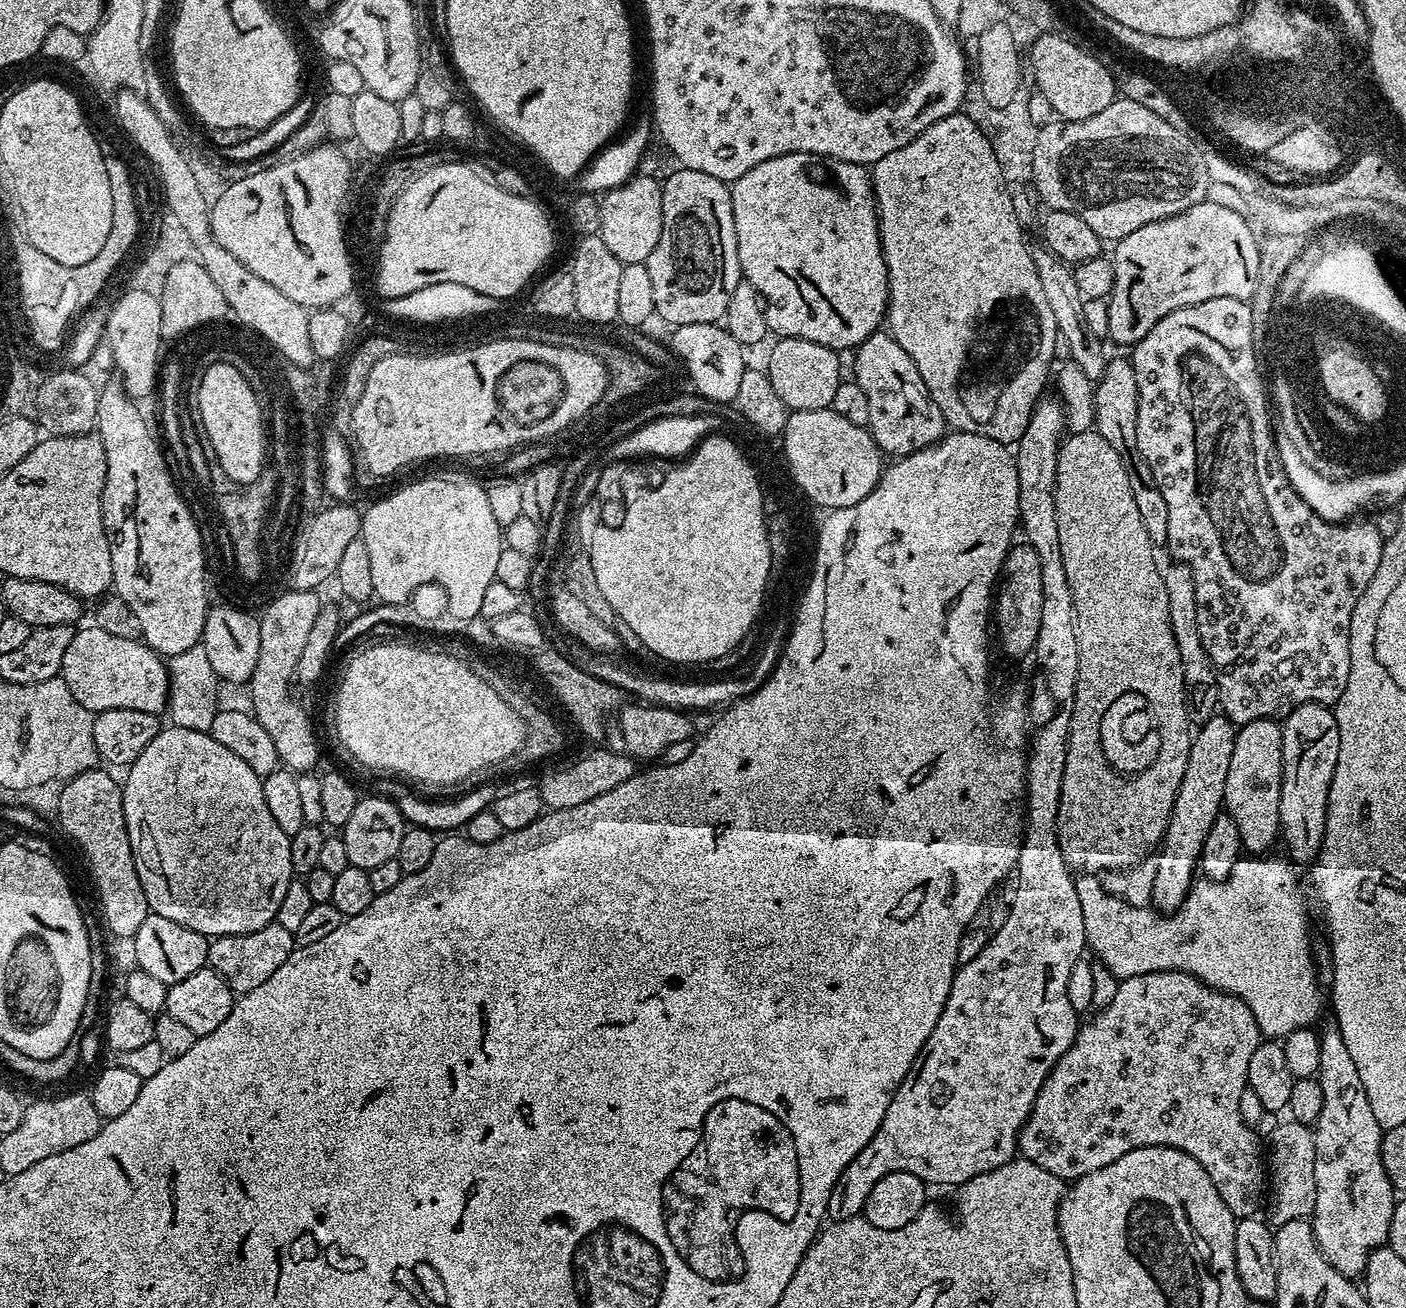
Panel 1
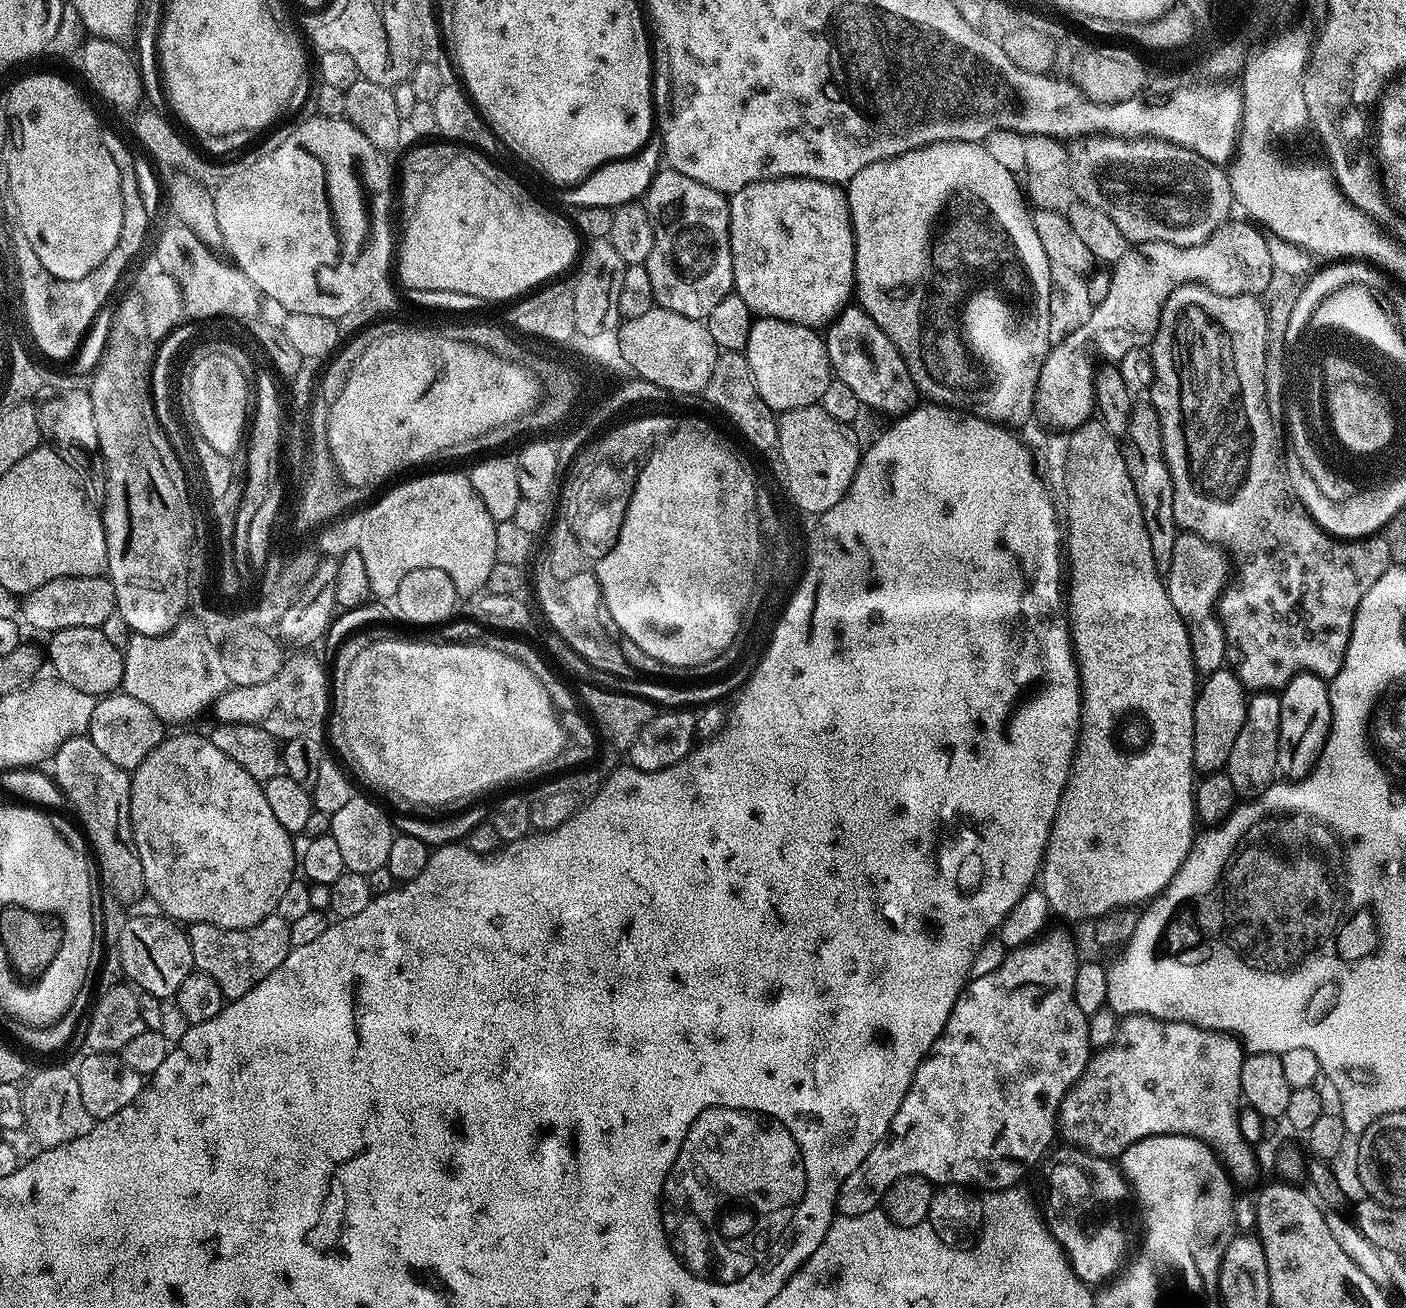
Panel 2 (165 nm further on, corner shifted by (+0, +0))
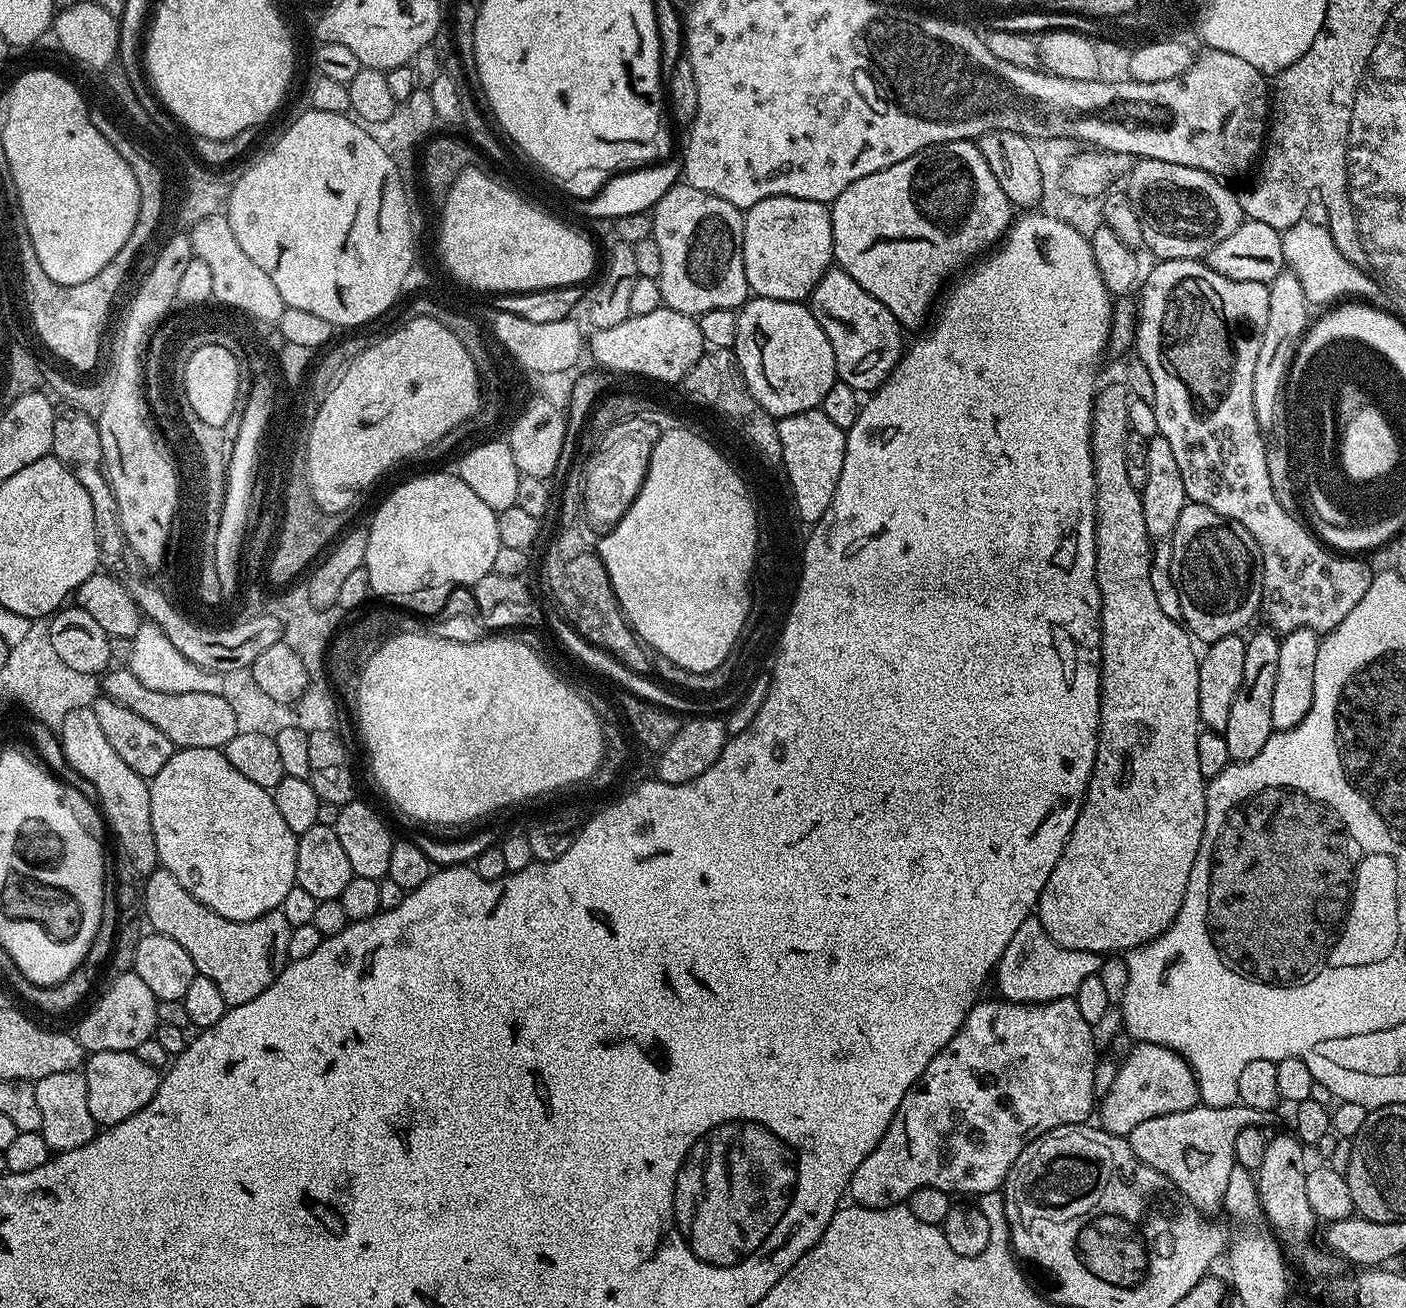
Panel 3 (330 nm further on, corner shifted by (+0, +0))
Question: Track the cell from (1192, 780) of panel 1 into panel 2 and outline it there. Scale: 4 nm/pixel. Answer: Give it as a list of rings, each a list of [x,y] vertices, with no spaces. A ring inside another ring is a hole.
[[[1231,667],[1219,668],[1203,677],[1194,706],[1194,765],[1201,773],[1219,771],[1227,765],[1238,730],[1246,722],[1248,702],[1244,683]]]

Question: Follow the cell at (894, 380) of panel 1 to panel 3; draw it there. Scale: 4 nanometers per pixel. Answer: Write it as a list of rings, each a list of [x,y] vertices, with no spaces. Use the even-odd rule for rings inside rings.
[[[833,266],[822,274],[822,278],[814,286],[810,297],[810,307],[818,326],[826,330],[826,338],[830,338],[830,347],[834,349],[837,377],[843,383],[850,385],[858,394],[871,394],[883,386],[900,363],[902,344],[900,348],[900,323],[890,314],[874,294],[866,294],[850,274],[843,272],[838,266]]]

